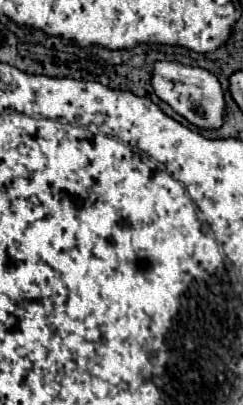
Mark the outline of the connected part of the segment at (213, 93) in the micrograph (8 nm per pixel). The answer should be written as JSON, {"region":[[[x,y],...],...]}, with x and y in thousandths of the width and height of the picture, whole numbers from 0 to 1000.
{"region":[[[638,151],[630,156],[630,185],[621,210],[654,244],[695,254],[737,284],[753,284],[778,304],[827,314],[827,319],[885,319],[918,304],[918,225],[877,180],[827,165],[753,160],[737,151]]]}

